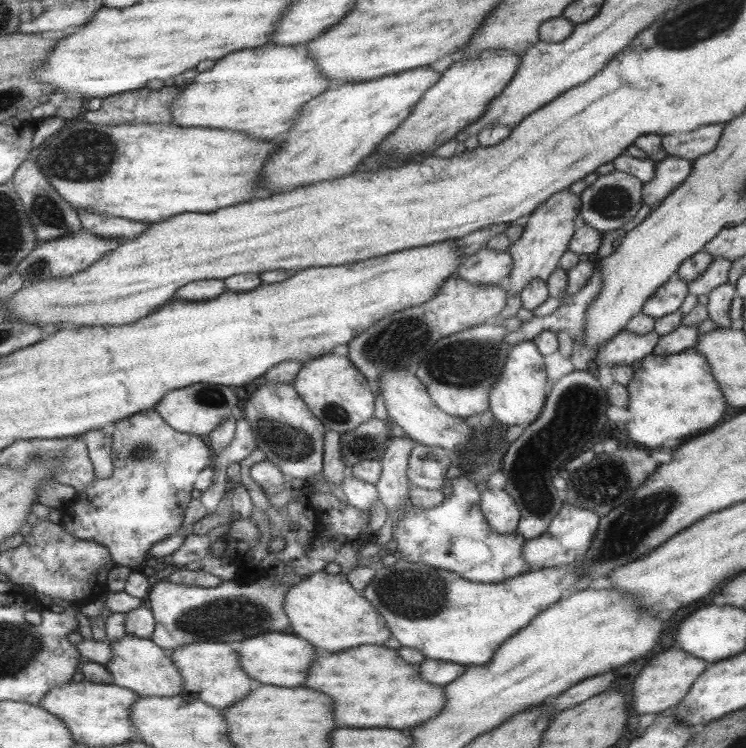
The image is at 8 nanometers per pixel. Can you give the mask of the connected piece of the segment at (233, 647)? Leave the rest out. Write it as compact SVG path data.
M240 641L197 642L178 647L173 651L174 660L180 666L180 672L184 672L184 682L188 684L187 694L208 701L208 704L215 705L216 708L230 708L236 702L252 695L261 683L252 678L244 668L240 645L242 645Z

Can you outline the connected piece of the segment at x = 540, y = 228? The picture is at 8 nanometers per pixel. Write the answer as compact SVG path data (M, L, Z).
M566 189L550 196L525 219L522 236L508 248L514 261L509 277L510 290L507 291L509 297L520 294L534 279L547 281L552 272L559 267L560 259L569 249L568 244L576 232L576 218L580 216L580 206L582 206L580 195Z

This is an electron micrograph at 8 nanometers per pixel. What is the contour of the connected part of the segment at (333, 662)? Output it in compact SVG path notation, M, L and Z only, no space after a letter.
M364 646L364 648L352 648L352 652L328 652L320 650L320 660L316 660L316 668L312 668L312 676L308 676L308 686L314 690L328 692L336 700L336 720L340 720L340 726L350 728L416 728L422 722L428 722L430 718L438 716L446 706L446 686L428 684L420 676L420 666L406 662L398 650L388 646Z

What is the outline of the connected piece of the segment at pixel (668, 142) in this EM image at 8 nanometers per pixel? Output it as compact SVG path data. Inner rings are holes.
M725 123L707 124L692 132L673 132L662 135L666 153L695 161L699 156L712 152L722 136Z

